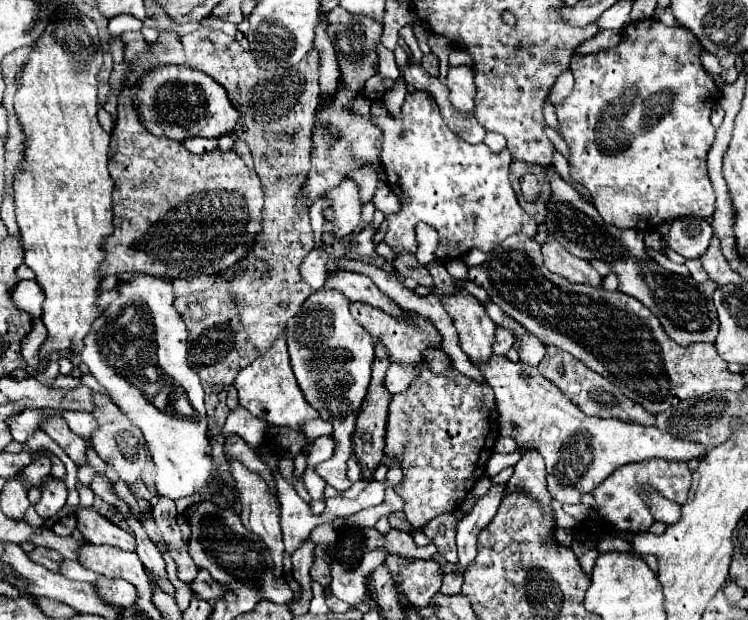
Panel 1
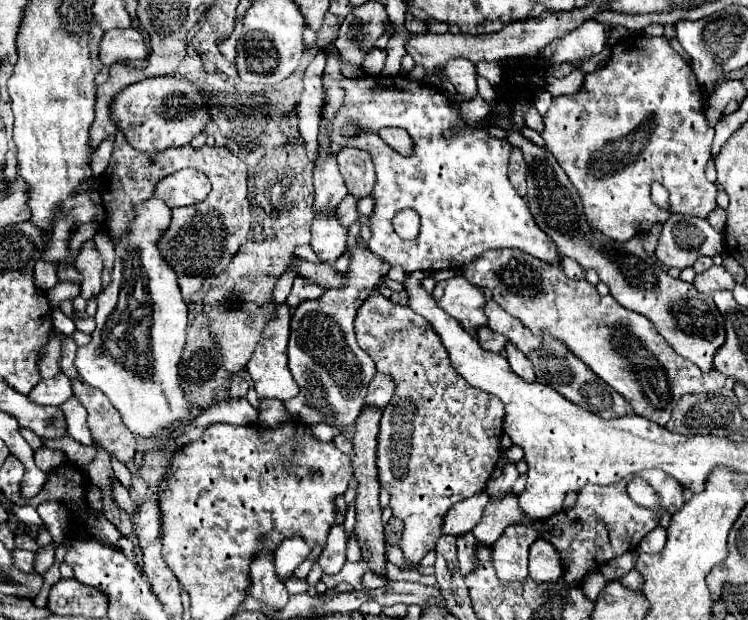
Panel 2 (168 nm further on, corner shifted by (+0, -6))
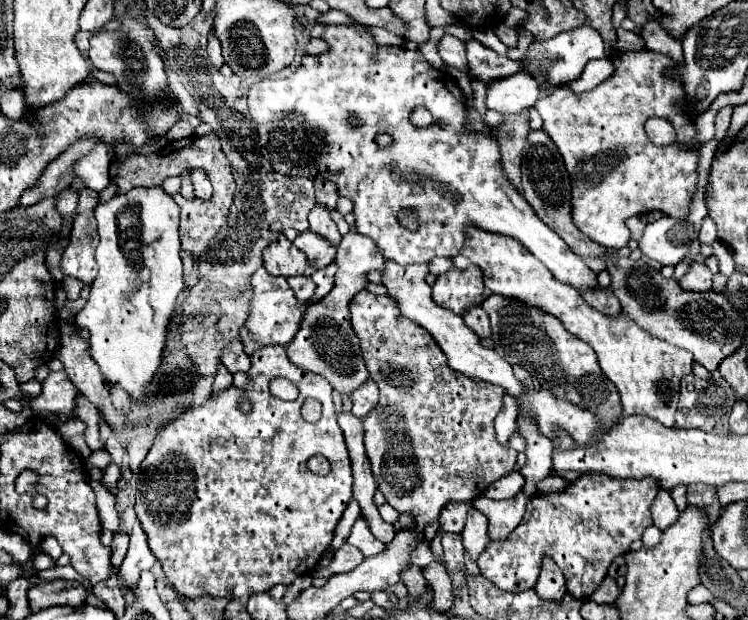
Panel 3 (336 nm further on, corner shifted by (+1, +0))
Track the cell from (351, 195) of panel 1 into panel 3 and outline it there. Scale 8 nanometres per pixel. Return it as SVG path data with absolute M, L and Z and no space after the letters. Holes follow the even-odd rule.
M301 232L293 244L297 248L303 250L303 254L313 262L315 268L325 268L327 264L331 264L335 260L335 252L337 252L337 246L331 244L327 238L323 238L321 234L317 232Z

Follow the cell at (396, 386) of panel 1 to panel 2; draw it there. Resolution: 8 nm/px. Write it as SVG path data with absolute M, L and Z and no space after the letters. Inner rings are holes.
M376 374L374 380L370 382L370 388L368 388L368 396L366 396L366 406L372 406L372 408L384 408L390 398L394 394L394 382L390 382L390 376L384 376L384 374Z

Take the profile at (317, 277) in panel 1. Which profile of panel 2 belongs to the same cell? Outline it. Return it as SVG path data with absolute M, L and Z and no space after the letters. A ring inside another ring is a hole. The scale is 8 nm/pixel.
M298 278L298 280L294 280L292 292L290 292L290 296L288 296L286 302L288 302L292 308L298 308L302 302L312 300L312 298L318 298L322 292L324 292L324 290L322 290L318 284L314 284L312 280Z

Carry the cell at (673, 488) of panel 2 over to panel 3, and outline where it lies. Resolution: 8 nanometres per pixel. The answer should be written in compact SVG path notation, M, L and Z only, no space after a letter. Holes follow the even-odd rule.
M591 474L579 476L565 492L533 496L521 524L505 540L493 540L483 550L477 560L479 570L497 588L519 592L535 586L541 558L551 556L567 580L569 594L587 600L607 574L605 568L617 556L627 554L629 544L639 540L645 528L653 524L651 504L659 490L661 486L653 476L617 482Z

